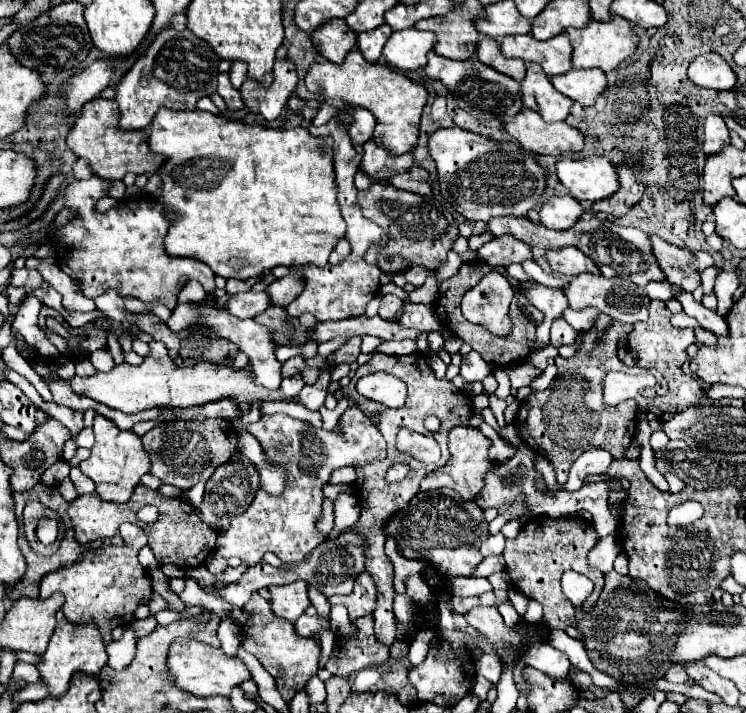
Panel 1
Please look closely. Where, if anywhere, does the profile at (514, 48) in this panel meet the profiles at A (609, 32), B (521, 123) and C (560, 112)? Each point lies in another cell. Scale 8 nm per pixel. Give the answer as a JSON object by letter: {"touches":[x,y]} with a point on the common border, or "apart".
{"A":{"touches":[572,48]},"B":"apart","C":{"touches":[541,67]}}

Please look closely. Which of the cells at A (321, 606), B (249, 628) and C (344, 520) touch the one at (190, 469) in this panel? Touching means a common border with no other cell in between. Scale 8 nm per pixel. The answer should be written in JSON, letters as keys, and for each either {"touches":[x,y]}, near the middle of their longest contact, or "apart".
{"A":"apart","B":"apart","C":"apart"}

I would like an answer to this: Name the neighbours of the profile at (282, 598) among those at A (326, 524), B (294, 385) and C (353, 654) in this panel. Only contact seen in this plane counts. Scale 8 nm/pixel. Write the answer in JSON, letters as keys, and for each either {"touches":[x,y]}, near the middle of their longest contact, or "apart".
{"A":"apart","B":"apart","C":"apart"}

